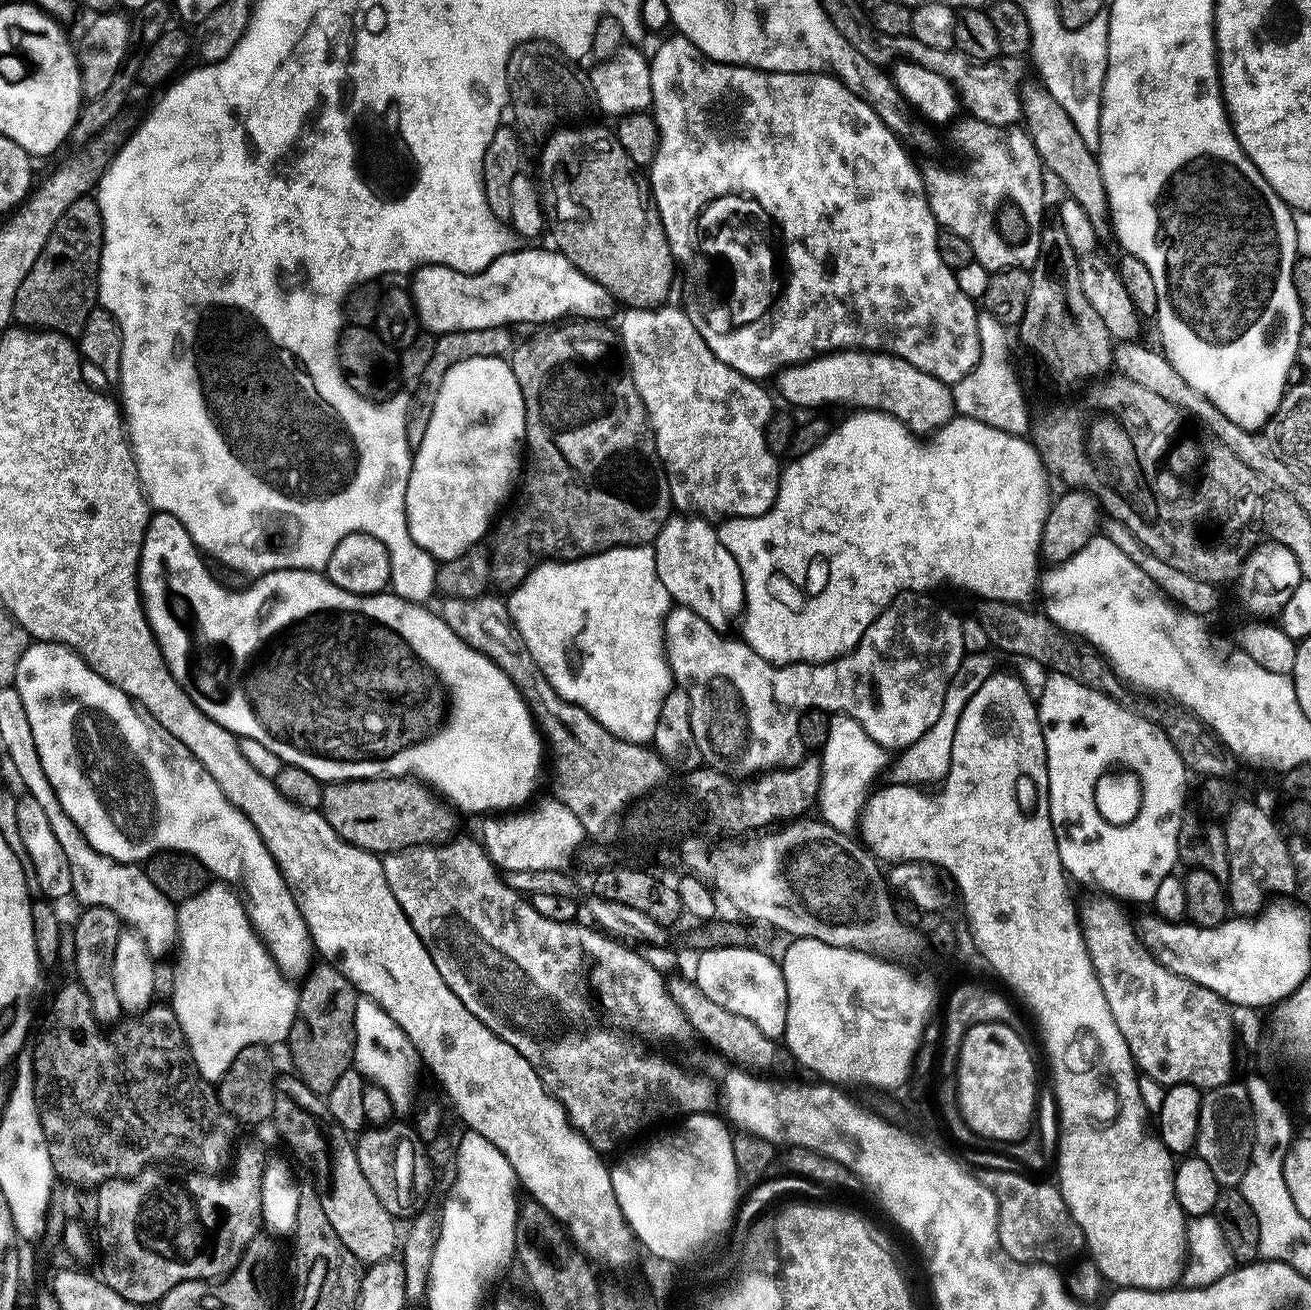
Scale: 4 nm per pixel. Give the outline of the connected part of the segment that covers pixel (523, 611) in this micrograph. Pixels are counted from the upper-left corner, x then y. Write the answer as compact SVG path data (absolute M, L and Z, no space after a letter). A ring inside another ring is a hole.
M640 544L637 548L612 548L608 552L599 552L597 556L588 556L584 560L542 563L509 596L512 597L507 597L506 603L509 614L516 621L516 629L526 642L534 662L538 662L542 674L546 674L550 686L554 686L554 690L561 698L582 706L582 710L586 710L602 726L606 726L606 730L610 730L610 734L614 734L619 740L647 745L658 726L658 714L662 710L662 702L674 687L672 668L668 664L664 642L664 620L670 611L670 597L666 586L662 586L658 578L655 547Z

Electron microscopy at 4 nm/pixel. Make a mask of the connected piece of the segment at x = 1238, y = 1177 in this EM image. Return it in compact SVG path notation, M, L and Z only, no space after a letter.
M1229 1082L1203 1093L1197 1118L1194 1152L1204 1159L1210 1170L1214 1170L1214 1178L1221 1188L1235 1188L1242 1182L1250 1162L1253 1134L1252 1107L1243 1083Z

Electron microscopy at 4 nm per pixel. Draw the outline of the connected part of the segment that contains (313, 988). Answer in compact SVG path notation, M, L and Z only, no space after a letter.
M327 962L317 963L314 968L314 973L309 975L303 981L303 984L304 989L301 987L298 992L296 1017L292 1023L292 1029L288 1031L286 1047L292 1051L292 1058L300 1070L305 1084L312 1091L316 1092L314 1094L327 1094L334 1086L334 1082L338 1082L338 1078L342 1078L342 1074L346 1074L346 1070L353 1067L356 1059L354 1014L356 1013L358 993L355 986L339 970Z

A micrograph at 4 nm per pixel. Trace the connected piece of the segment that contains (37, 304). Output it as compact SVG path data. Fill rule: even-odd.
M92 198L76 200L62 214L62 218L58 218L46 246L42 246L42 254L38 254L38 262L34 262L30 274L26 274L26 278L22 278L22 286L18 286L18 294L14 298L13 317L23 325L33 326L38 330L62 332L69 338L79 337L90 310L97 307L98 304L100 255L103 245L104 223L100 207Z

